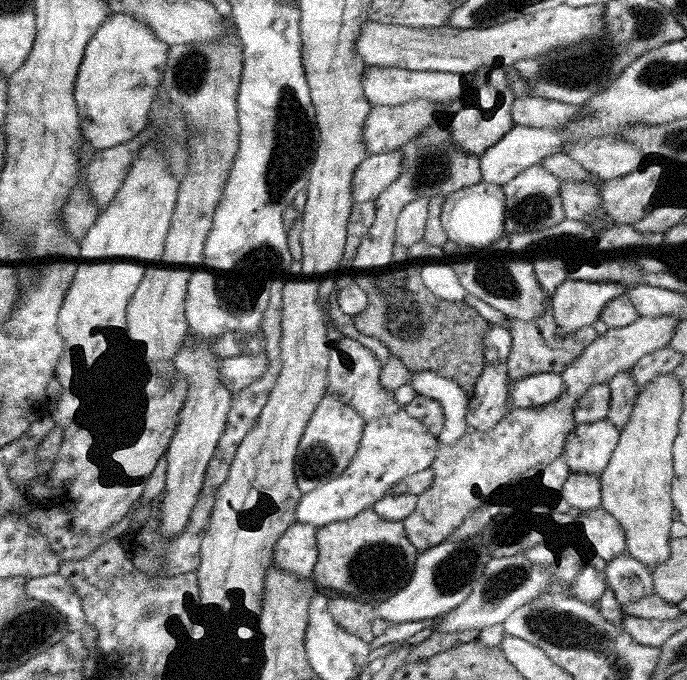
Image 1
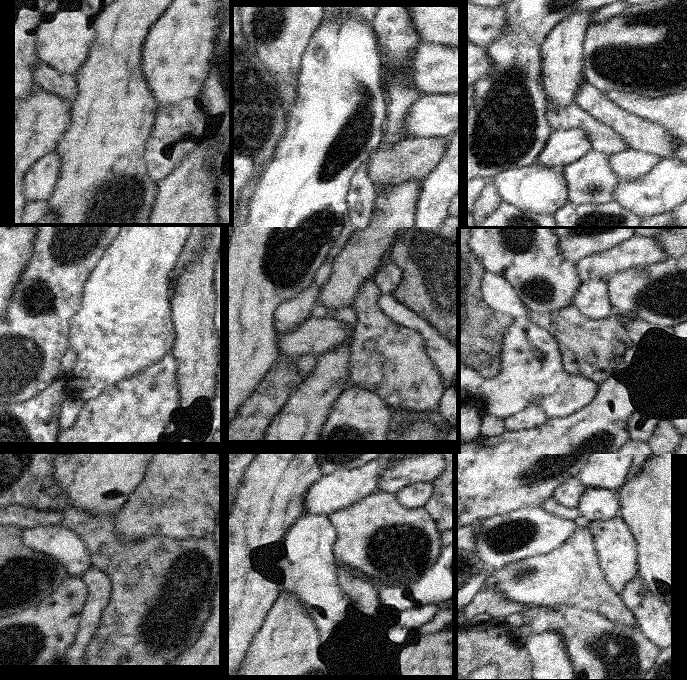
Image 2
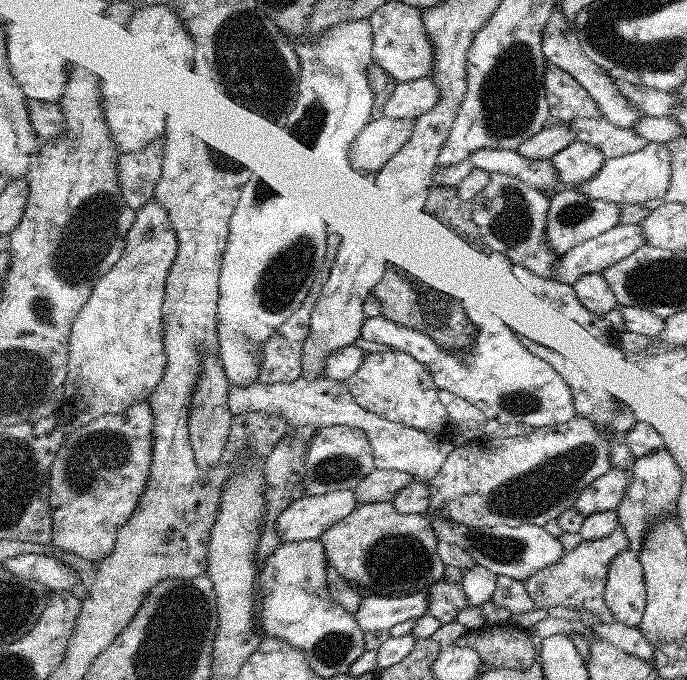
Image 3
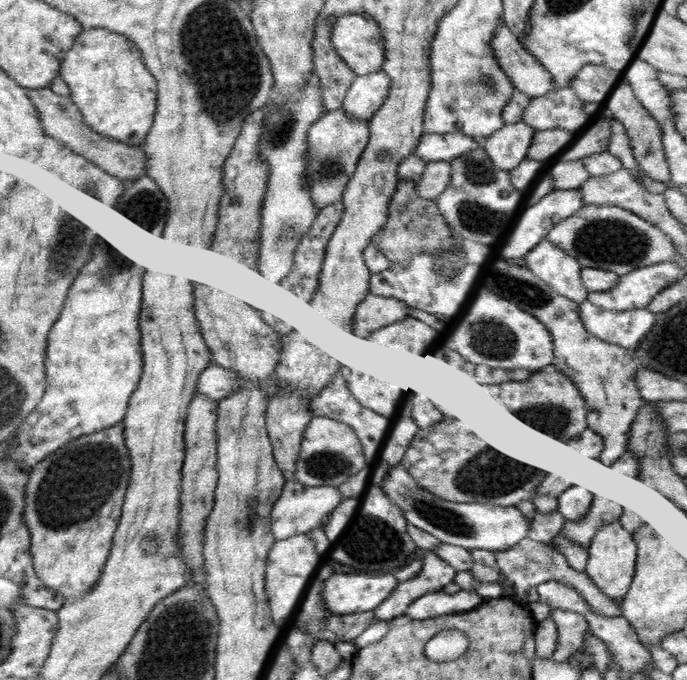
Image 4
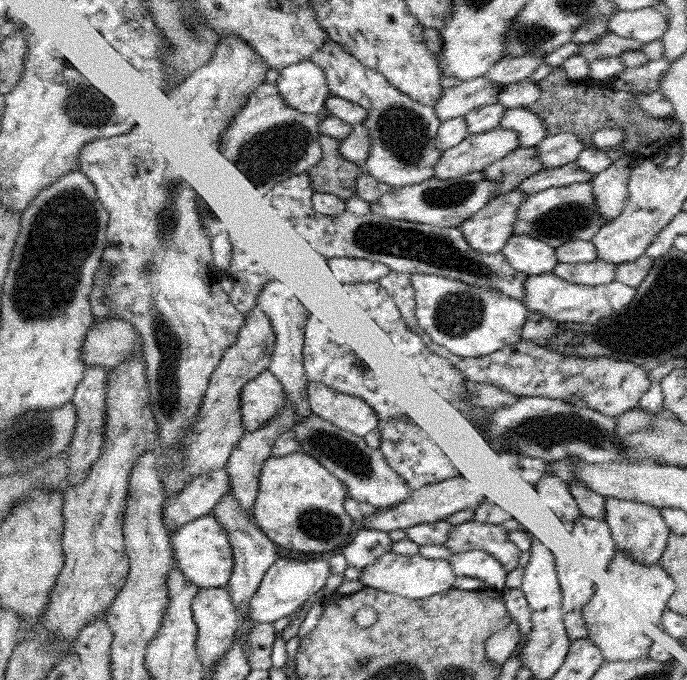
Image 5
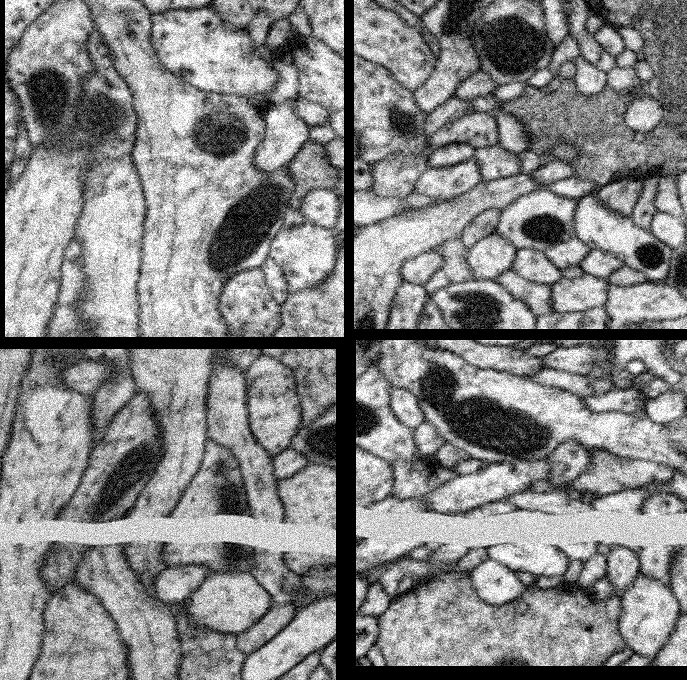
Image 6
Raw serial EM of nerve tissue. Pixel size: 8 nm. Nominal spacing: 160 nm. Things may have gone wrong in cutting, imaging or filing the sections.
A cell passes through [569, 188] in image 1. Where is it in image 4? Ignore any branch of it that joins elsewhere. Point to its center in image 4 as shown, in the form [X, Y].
[566, 108]

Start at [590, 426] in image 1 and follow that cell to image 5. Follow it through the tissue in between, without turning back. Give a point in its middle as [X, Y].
[440, 501]

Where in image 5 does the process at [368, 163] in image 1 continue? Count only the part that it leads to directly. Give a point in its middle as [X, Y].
[271, 142]

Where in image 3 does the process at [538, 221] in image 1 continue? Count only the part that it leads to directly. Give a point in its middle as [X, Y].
[579, 163]

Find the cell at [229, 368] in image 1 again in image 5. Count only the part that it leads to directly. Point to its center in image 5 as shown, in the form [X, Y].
[350, 270]

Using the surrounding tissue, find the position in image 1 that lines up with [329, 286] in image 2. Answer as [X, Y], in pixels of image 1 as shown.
[285, 308]

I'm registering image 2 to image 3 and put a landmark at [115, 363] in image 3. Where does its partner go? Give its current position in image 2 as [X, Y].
[109, 345]

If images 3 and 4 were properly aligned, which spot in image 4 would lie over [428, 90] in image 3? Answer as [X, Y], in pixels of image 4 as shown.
[401, 76]

